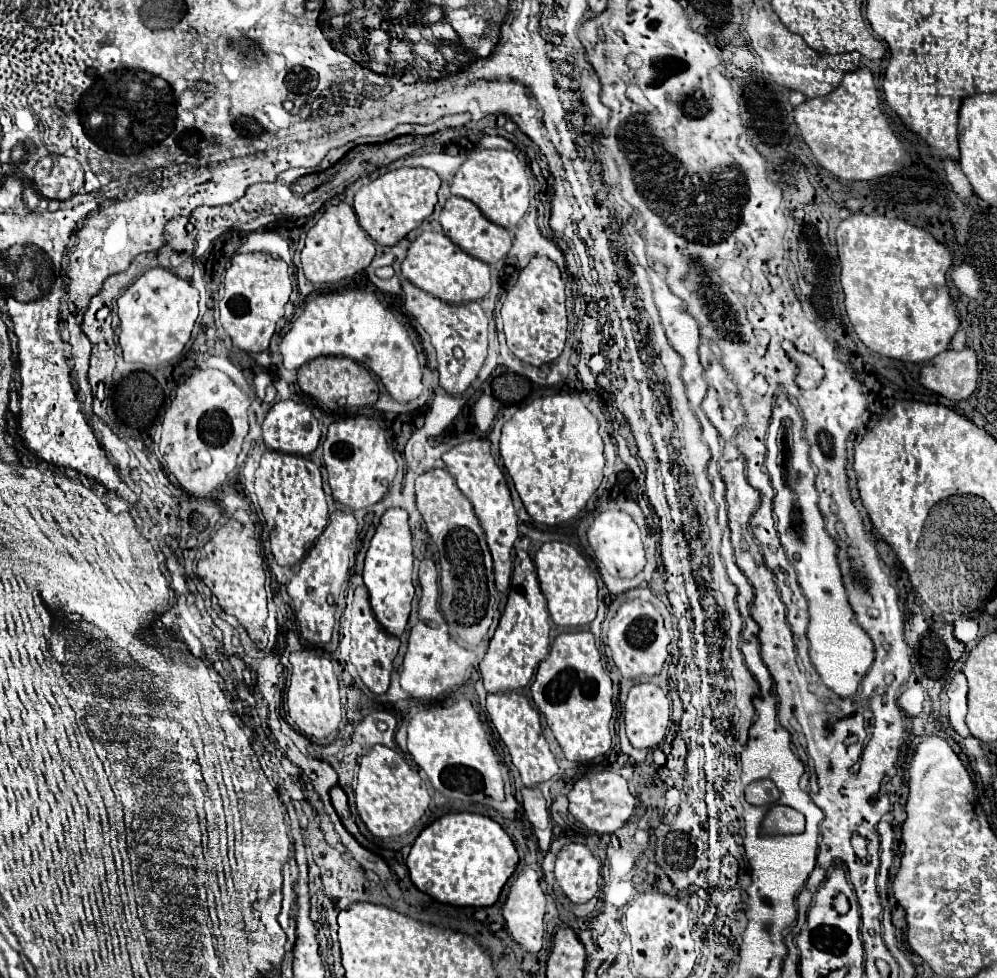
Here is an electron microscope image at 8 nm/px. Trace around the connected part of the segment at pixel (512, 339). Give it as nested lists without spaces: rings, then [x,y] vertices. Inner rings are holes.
[[[535,256],[519,274],[517,284],[509,290],[503,308],[503,330],[509,350],[531,366],[543,366],[553,362],[567,338],[567,314],[565,314],[565,286],[561,272],[549,258]]]

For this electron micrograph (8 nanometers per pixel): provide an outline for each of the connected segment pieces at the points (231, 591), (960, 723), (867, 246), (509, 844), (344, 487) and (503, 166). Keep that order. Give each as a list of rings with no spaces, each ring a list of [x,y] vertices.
[[[237,510],[223,528],[203,546],[203,556],[197,562],[197,576],[217,596],[219,606],[235,616],[247,630],[255,646],[261,650],[261,640],[267,640],[267,592],[263,556],[255,540],[255,524],[245,510]]]
[[[957,672],[953,680],[947,686],[947,696],[949,696],[949,720],[951,726],[963,736],[971,736],[965,724],[965,714],[967,714],[967,678],[963,672]]]
[[[855,212],[837,226],[837,248],[841,262],[841,286],[845,292],[845,308],[861,342],[873,352],[903,360],[929,362],[949,348],[951,338],[959,330],[959,316],[947,287],[947,270],[953,264],[951,252],[937,242],[927,230],[905,220],[889,220],[885,216],[869,216]]]
[[[459,812],[459,814],[447,814],[433,824],[429,824],[411,846],[407,868],[411,882],[431,898],[443,904],[453,906],[491,906],[497,902],[501,888],[509,880],[509,876],[515,872],[515,866],[519,862],[517,850],[513,846],[513,840],[505,834],[505,830],[491,818],[471,812]]]
[[[367,416],[333,422],[323,442],[323,460],[329,472],[329,486],[333,498],[351,510],[377,504],[391,488],[397,472],[397,462],[385,440],[383,430],[373,418]]]
[[[475,150],[469,154],[469,158],[461,164],[457,174],[453,176],[451,194],[471,200],[479,206],[479,210],[495,222],[497,226],[503,226],[507,230],[515,228],[517,222],[525,216],[529,208],[529,182],[527,174],[517,160],[517,156],[509,150]]]

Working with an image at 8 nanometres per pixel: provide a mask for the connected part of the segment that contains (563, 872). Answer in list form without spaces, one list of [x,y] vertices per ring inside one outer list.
[[[567,844],[557,854],[555,878],[573,904],[583,904],[599,890],[599,862],[583,844]]]

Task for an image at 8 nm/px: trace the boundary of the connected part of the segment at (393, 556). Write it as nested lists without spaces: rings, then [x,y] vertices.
[[[389,508],[381,516],[381,524],[367,550],[363,582],[369,590],[369,602],[379,624],[393,636],[401,636],[407,626],[411,600],[415,596],[411,574],[413,574],[413,547],[410,526],[407,524],[407,512],[401,508]]]

